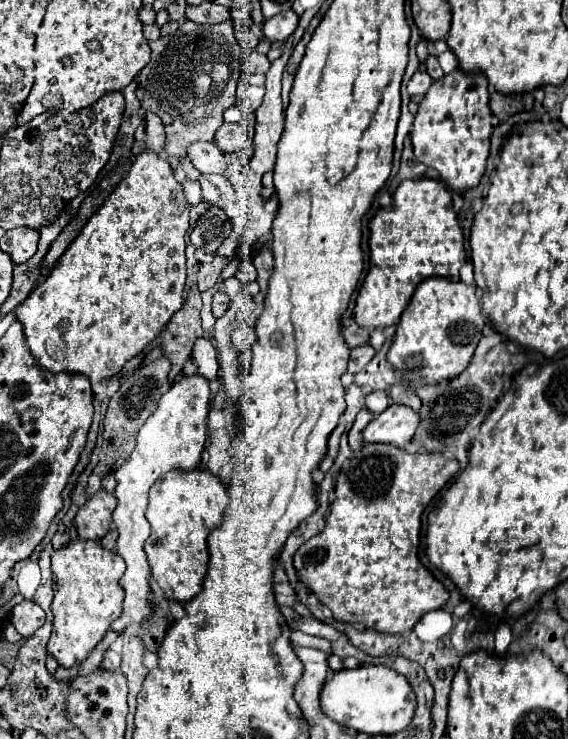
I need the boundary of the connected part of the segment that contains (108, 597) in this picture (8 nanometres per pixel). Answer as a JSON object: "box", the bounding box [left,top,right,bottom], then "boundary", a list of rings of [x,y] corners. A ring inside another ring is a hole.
{"box":[47,541,125,667],"boundary":[[[71,541],[51,555],[51,569],[55,581],[51,611],[55,619],[47,651],[59,665],[71,667],[87,657],[119,617],[123,605],[123,587],[119,581],[125,573],[125,561],[115,551],[101,547],[99,541]]]}

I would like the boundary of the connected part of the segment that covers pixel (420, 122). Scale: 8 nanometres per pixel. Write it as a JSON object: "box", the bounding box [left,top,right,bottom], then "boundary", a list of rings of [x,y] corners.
{"box":[411,69,493,193],"boundary":[[[455,69],[433,81],[431,89],[419,101],[419,109],[411,127],[411,143],[415,157],[435,169],[441,179],[457,193],[477,187],[489,155],[489,137],[493,131],[493,113],[489,109],[487,79],[483,73],[467,73]]]}

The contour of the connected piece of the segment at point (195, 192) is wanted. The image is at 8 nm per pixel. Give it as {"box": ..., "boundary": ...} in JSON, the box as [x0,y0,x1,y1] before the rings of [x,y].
{"box":[183,181,201,205],"boundary":[[[183,181],[183,193],[189,205],[199,205],[201,203],[201,187],[197,181]]]}

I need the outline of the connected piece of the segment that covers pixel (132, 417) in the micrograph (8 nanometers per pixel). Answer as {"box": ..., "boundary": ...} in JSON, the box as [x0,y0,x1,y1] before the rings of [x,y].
{"box":[93,357,171,477],"boundary":[[[159,357],[159,359],[143,365],[135,373],[131,373],[131,375],[121,379],[121,387],[111,397],[107,413],[105,413],[103,445],[101,445],[101,451],[99,451],[99,463],[93,469],[95,475],[99,475],[99,477],[113,475],[115,469],[119,469],[119,465],[123,465],[123,461],[131,455],[131,451],[135,447],[135,437],[137,437],[141,425],[157,409],[157,401],[161,399],[161,395],[171,387],[169,369],[171,369],[169,359],[167,357]]]}

